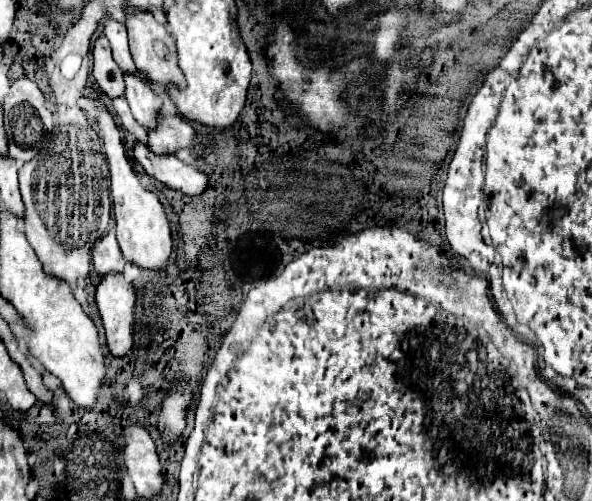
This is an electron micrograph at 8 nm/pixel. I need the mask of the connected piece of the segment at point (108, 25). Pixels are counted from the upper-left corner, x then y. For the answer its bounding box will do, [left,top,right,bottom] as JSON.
[105,20,147,80]

